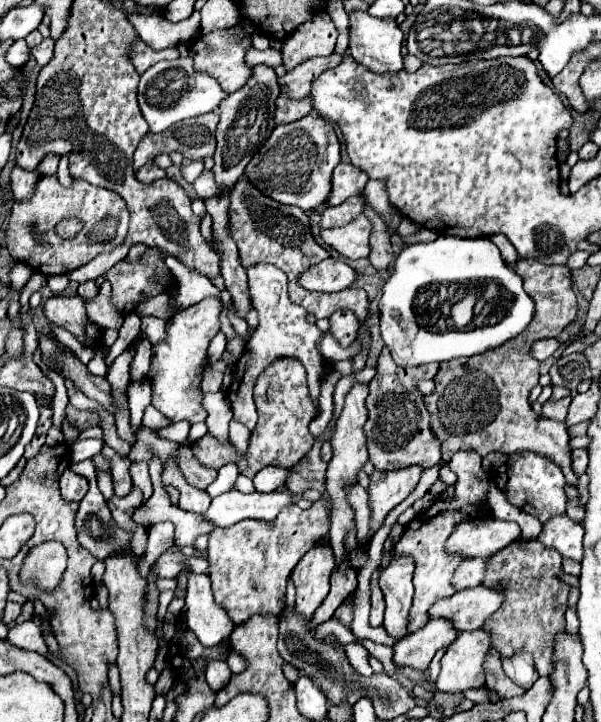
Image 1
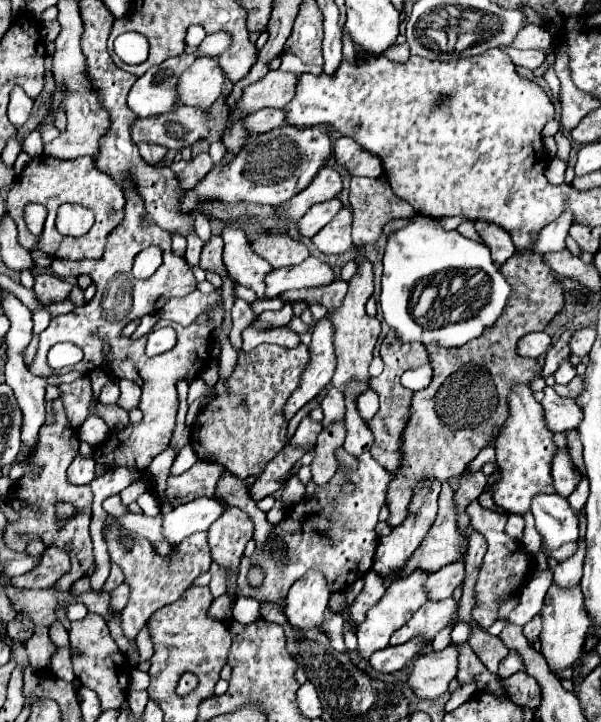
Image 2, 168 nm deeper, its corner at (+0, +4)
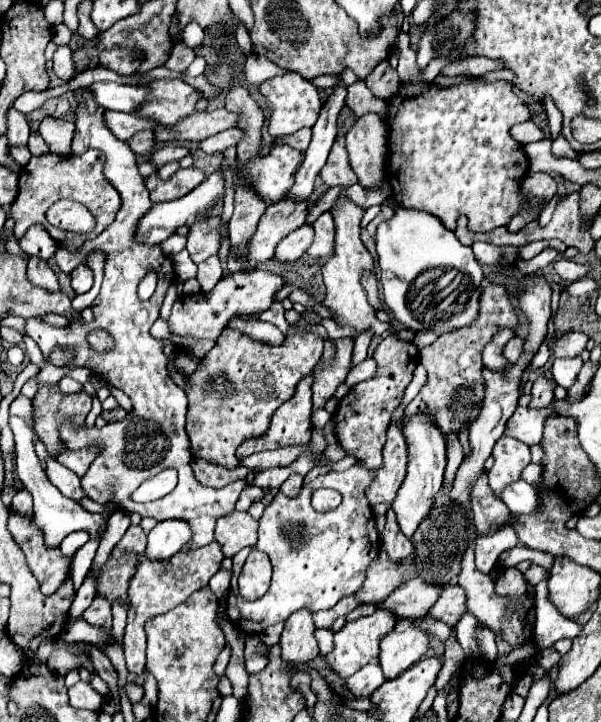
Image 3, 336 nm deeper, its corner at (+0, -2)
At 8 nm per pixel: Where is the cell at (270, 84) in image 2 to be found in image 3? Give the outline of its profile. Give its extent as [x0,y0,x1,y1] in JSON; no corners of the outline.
[154,110,236,144]

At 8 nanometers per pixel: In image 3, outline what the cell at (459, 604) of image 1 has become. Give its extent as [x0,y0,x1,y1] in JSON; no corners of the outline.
[380,620,428,680]

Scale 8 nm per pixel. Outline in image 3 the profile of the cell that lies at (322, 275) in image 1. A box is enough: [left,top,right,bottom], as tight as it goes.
[168,270,284,340]

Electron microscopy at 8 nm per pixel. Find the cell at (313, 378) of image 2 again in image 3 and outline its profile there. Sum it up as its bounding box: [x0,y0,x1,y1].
[236,374,312,458]

